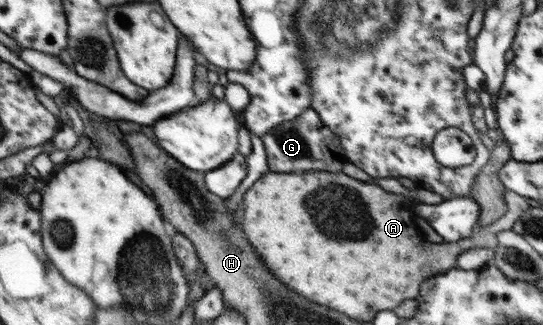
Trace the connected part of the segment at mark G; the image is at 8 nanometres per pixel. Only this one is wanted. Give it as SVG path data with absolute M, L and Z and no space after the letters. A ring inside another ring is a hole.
M311 107L298 117L285 121L271 129L262 141L267 153L269 171L274 173L332 172L342 171L347 157L339 137L321 122L320 116Z

